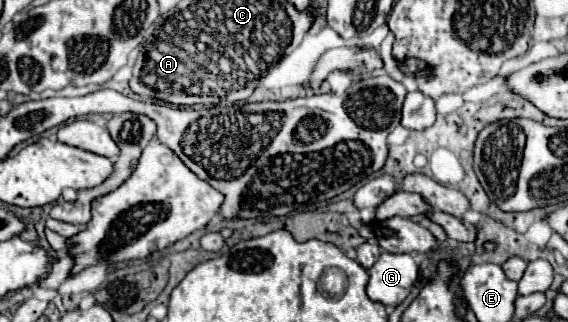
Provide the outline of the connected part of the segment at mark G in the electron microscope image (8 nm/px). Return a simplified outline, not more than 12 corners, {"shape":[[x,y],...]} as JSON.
{"shape":[[383,252],[367,270],[367,296],[399,306],[419,266],[411,254]]}

